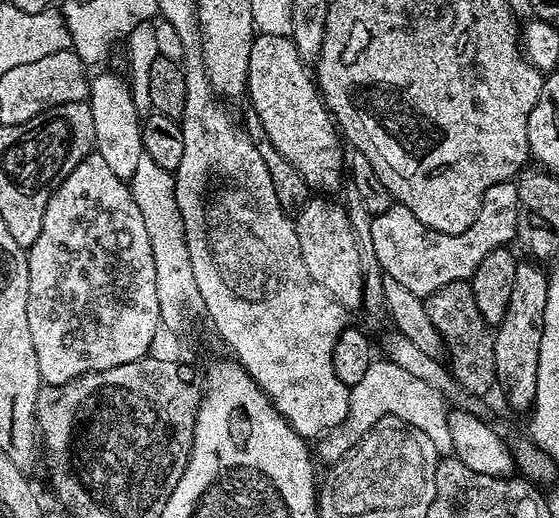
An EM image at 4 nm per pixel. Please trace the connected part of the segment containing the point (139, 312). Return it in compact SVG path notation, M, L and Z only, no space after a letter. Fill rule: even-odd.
M89 153L83 161L60 183L60 187L48 199L48 207L44 211L44 223L40 227L40 235L36 235L36 243L28 247L28 331L32 331L32 347L36 347L36 367L40 371L43 382L48 385L68 383L73 377L85 373L104 371L108 367L120 367L124 363L139 361L151 352L150 344L154 336L160 333L160 304L156 291L156 268L152 257L152 245L148 239L147 228L140 208L133 201L129 184L118 177L108 167L108 162L99 153Z

